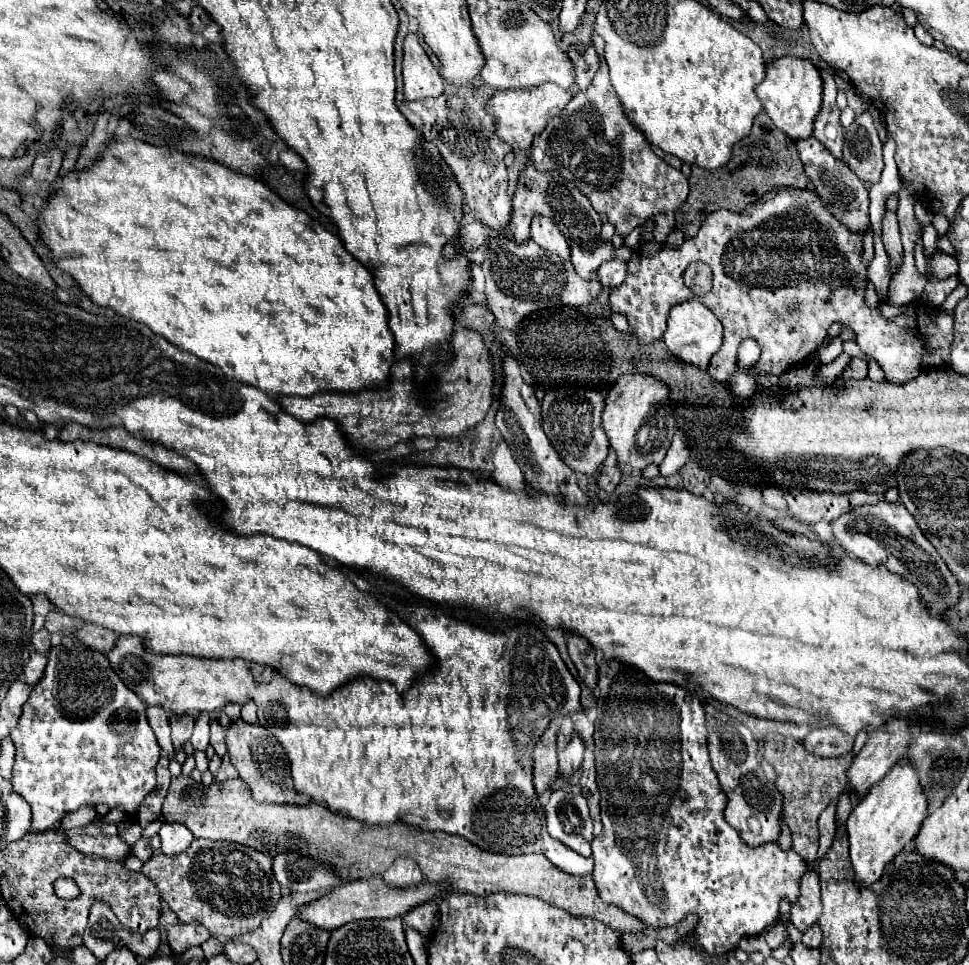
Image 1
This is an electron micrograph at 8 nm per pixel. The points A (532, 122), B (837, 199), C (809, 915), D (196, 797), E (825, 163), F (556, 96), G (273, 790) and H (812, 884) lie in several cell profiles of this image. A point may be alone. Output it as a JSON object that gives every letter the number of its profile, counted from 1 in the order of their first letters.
{"A":1,"B":2,"C":3,"D":4,"E":2,"F":1,"G":5,"H":3}

